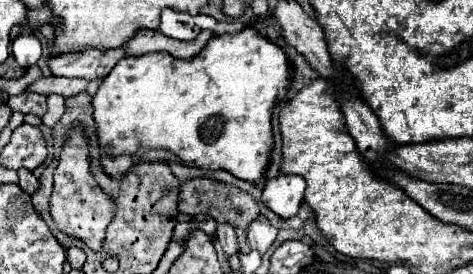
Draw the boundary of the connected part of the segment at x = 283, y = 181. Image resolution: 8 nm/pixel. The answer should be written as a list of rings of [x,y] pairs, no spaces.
[[[279,175],[269,179],[263,189],[263,203],[283,219],[293,217],[303,203],[305,183],[297,175]]]

